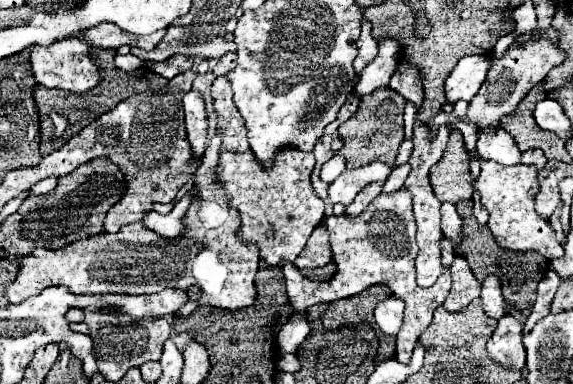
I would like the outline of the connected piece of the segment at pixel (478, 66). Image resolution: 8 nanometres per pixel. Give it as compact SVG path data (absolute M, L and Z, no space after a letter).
M489 55L463 57L445 81L447 103L455 103L459 99L471 101L473 95L477 93L477 89L481 87L481 83L485 81L489 69L491 69Z

